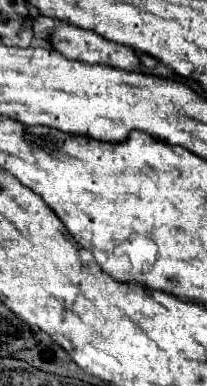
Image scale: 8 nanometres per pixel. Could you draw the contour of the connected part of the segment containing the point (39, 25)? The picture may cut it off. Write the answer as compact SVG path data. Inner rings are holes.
M37 16L37 18L33 20L33 32L35 32L35 38L47 40L55 26L57 26L57 20L53 20L53 18L49 18L49 16Z

